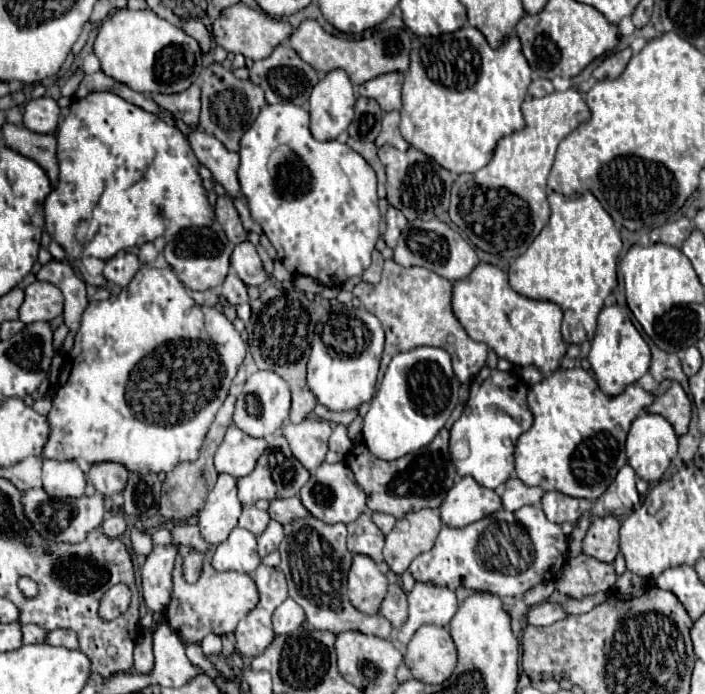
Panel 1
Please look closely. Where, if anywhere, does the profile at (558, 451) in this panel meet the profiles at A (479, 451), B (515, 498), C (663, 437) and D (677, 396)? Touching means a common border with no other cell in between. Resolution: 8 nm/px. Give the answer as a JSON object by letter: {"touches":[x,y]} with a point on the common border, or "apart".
{"A":{"touches":[523,431]},"B":{"touches":[528,485]},"C":{"touches":[626,436]},"D":{"touches":[652,402]}}

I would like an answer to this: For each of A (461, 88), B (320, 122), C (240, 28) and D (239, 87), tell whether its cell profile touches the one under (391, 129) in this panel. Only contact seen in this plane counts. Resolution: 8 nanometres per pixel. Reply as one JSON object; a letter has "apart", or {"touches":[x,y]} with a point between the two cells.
{"A":{"touches":[400,132]},"B":"apart","C":"apart","D":"apart"}

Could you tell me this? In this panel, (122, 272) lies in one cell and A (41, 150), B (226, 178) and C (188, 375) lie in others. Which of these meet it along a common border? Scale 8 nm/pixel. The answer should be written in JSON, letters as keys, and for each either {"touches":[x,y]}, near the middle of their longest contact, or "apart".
{"A":"apart","B":"apart","C":{"touches":[132,277]}}

